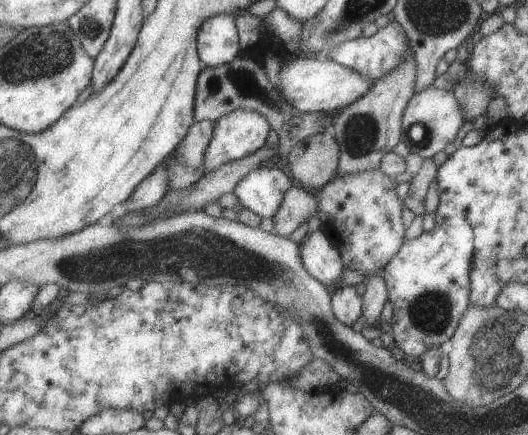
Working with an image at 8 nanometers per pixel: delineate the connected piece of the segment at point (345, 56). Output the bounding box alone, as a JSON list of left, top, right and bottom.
[320,20,413,82]

